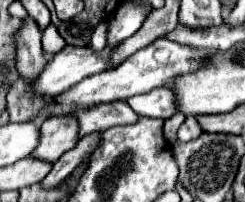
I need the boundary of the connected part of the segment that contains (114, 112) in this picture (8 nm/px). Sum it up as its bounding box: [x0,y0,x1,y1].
[78,101,138,139]

